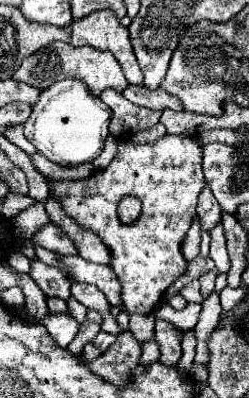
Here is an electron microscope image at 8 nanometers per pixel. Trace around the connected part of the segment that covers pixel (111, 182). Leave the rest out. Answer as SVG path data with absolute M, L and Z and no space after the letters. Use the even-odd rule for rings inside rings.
M165 135L153 145L149 143L133 143L133 141L123 141L119 143L119 151L109 163L107 169L95 171L87 179L79 181L49 181L49 191L55 201L59 201L63 213L67 217L73 217L83 229L97 233L97 237L103 241L103 245L111 253L111 267L121 283L121 299L123 305L129 313L141 313L147 315L151 313L167 287L179 279L185 269L187 261L183 257L181 245L185 241L187 229L191 225L191 219L195 215L197 207L197 197L201 189L205 187L204 174L202 170L203 149L197 145L191 137L187 135ZM123 195L135 195L143 201L141 215L135 223L125 225L117 217L117 203Z

